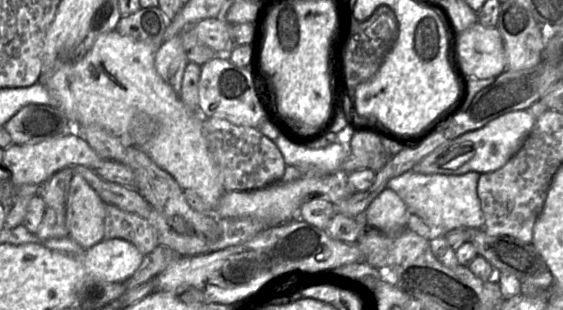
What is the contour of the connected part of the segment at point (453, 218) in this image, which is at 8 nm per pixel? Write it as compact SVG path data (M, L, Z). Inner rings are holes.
M410 170L397 176L396 180L392 182L392 186L401 193L410 206L409 212L420 216L433 230L433 237L435 237L460 227L484 229L484 215L477 195L480 175L478 172L467 172L460 175L422 174Z

